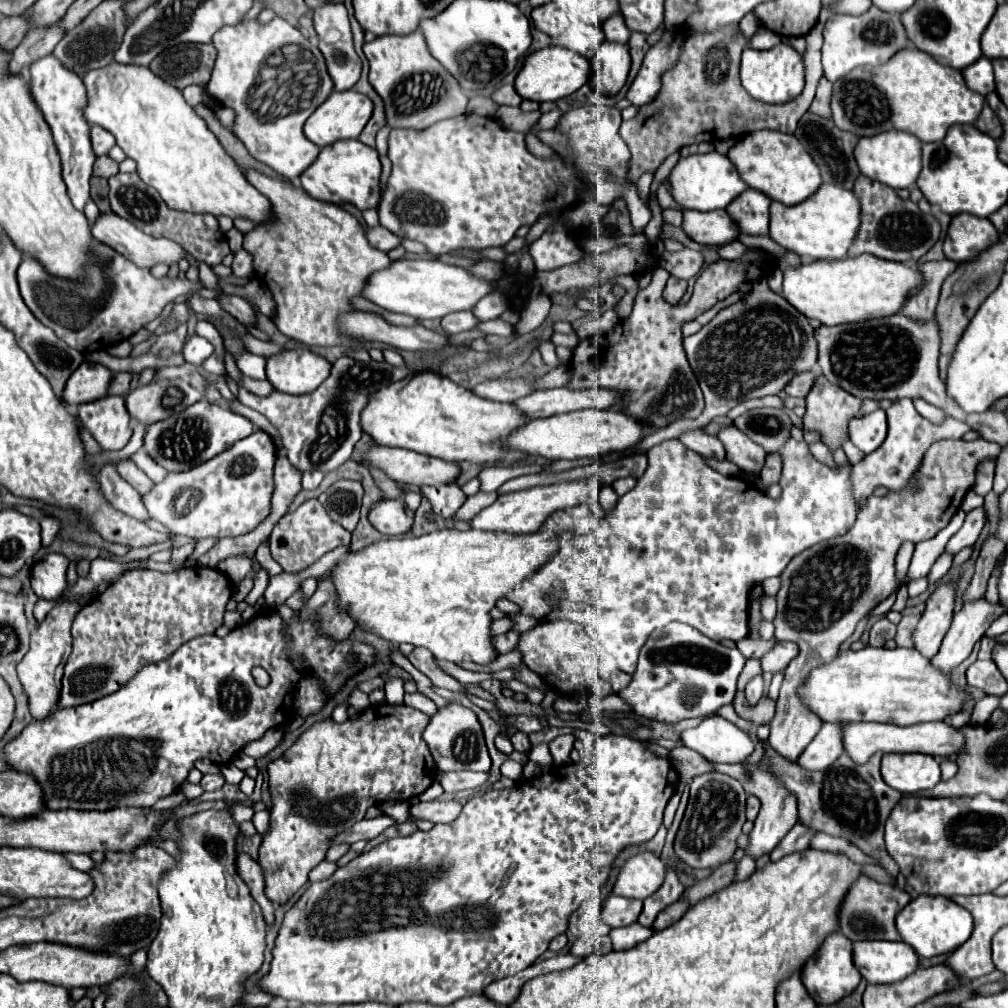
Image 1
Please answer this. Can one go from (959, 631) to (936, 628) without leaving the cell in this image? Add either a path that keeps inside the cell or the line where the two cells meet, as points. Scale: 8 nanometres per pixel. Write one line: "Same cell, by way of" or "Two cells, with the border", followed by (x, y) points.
Two cells, with the border (931, 659), (934, 658), (936, 654), (938, 654), (942, 640), (944, 639), (946, 632), (950, 629), (953, 620), (953, 615), (955, 613)

